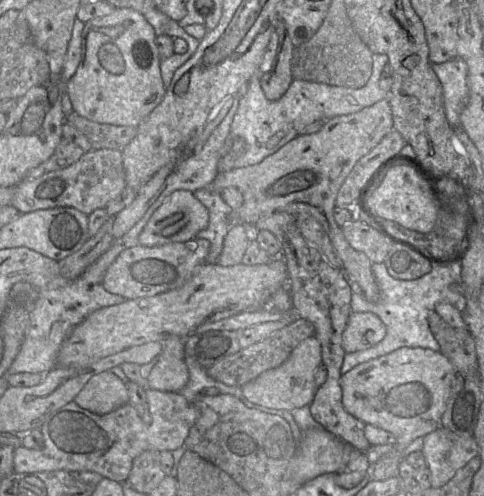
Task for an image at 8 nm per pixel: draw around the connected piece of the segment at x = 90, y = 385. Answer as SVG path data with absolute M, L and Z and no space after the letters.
M111 370L93 376L79 392L75 402L96 414L108 414L129 403L128 387Z

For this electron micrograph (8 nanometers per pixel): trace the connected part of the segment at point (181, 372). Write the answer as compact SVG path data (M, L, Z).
M192 334L183 338L166 338L159 361L153 367L148 377L148 385L160 391L179 392L187 388L192 380L192 357L186 355L185 341Z

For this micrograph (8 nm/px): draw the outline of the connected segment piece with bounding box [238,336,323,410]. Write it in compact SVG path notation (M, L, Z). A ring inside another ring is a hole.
M312 336L304 340L290 357L280 366L270 369L254 380L242 386L244 398L238 398L244 405L256 409L254 405L264 405L270 408L292 410L310 405L314 399L317 387L315 372L322 365L322 346L319 338Z

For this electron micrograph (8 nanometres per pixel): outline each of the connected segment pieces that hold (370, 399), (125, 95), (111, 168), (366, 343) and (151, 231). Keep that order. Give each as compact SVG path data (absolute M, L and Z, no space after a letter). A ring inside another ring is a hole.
M421 347L399 348L384 356L361 363L341 374L342 404L346 411L365 424L392 433L396 438L394 450L374 463L367 472L368 476L371 476L373 480L386 480L397 476L402 461L401 452L414 439L424 437L441 427L441 417L456 374L454 365L447 356L439 351Z
M117 8L113 13L93 18L83 30L83 56L67 83L72 109L79 115L101 123L138 126L163 100L167 86L161 74L158 35L143 13L134 8Z
M90 149L77 162L42 176L25 177L14 186L12 205L22 214L54 207L73 207L89 215L122 194L126 188L122 150Z
M352 312L343 333L346 353L362 351L376 346L387 334L385 324L371 312Z
M177 190L172 193L154 212L145 229L139 236L139 244L153 247L172 242L185 242L198 238L198 234L207 228L209 211L189 190Z

